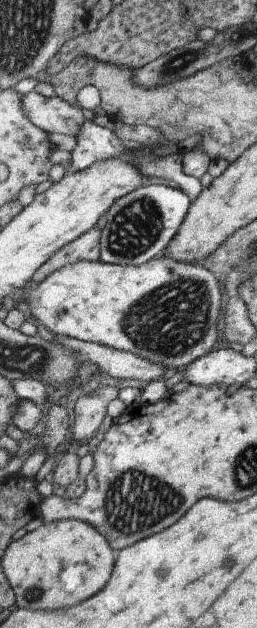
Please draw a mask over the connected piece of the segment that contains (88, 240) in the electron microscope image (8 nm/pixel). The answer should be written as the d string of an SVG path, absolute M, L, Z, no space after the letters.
M102 230L88 231L79 239L72 241L68 246L60 249L47 263L40 267L40 270L33 277L33 285L43 283L50 275L56 273L65 266L71 266L74 263L89 260L92 262L101 259L102 247L100 239L102 238Z

